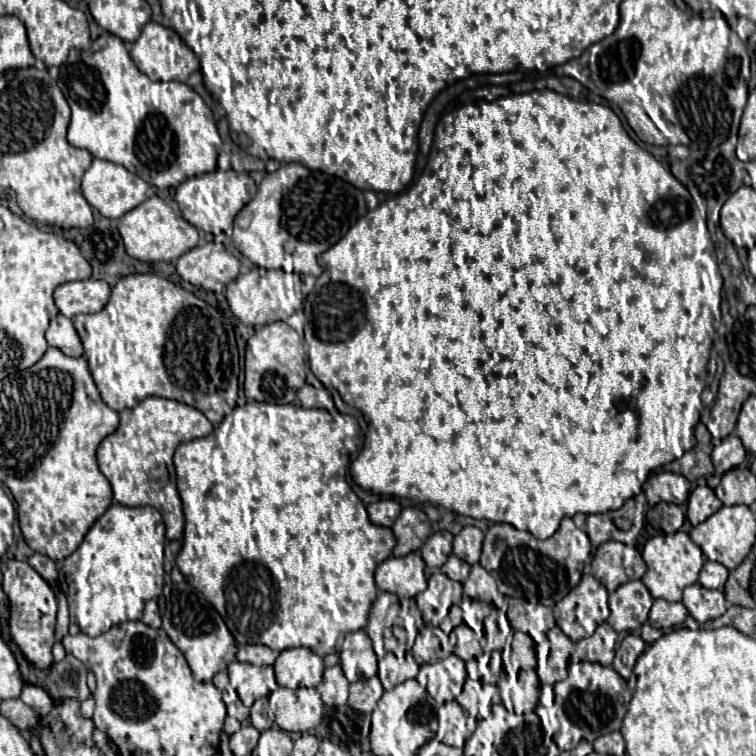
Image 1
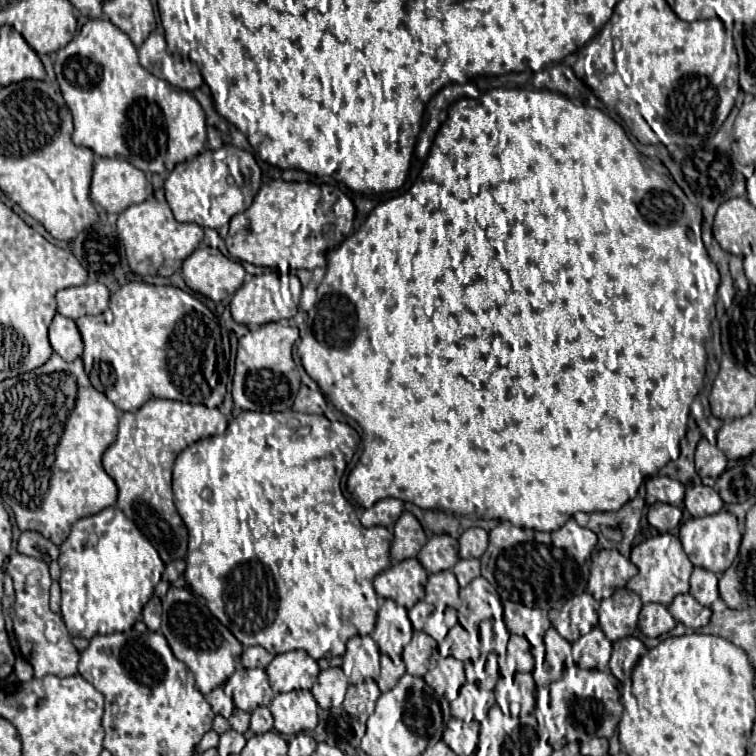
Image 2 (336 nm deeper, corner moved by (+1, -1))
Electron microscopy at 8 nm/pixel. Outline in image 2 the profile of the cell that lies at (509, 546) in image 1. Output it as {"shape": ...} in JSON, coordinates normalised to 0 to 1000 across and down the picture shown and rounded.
{"shape":[[[753,687],[742,700],[729,705],[689,700],[663,689],[647,702],[647,724],[636,737],[636,761],[655,776],[663,792],[684,795],[697,803],[742,806],[747,795],[776,779],[782,729],[790,708]]]}

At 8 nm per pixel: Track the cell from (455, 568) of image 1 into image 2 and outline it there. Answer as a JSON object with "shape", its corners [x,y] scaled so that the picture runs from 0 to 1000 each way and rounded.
{"shape":[[[607,739],[599,750],[599,758],[610,776],[620,774],[620,769],[634,763],[634,739]]]}

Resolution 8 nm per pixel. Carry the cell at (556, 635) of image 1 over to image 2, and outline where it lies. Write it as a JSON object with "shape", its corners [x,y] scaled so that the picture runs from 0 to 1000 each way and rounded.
{"shape":[[[731,829],[724,832],[721,837],[721,856],[724,856],[724,864],[721,864],[721,874],[726,880],[726,893],[729,893],[729,901],[739,898],[745,893],[745,885],[747,885],[747,872],[755,866],[755,851],[747,848]]]}

